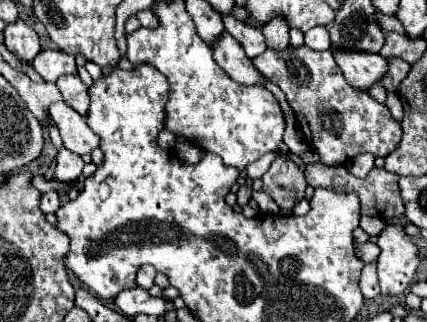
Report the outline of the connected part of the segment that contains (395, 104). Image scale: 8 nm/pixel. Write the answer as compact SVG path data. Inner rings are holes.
M387 92L387 102L385 102L385 104L387 104L387 108L391 110L393 118L401 122L401 118L403 118L403 108L401 108L401 100L399 100L399 96L397 96L395 92Z

